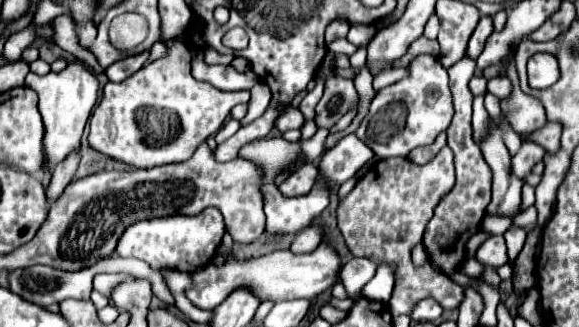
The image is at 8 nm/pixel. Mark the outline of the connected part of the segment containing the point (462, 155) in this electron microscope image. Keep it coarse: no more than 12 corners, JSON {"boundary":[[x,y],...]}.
{"boundary":[[475,60],[449,68],[455,116],[447,146],[457,180],[427,222],[435,270],[467,258],[491,200],[491,176],[473,140],[469,80]]}

